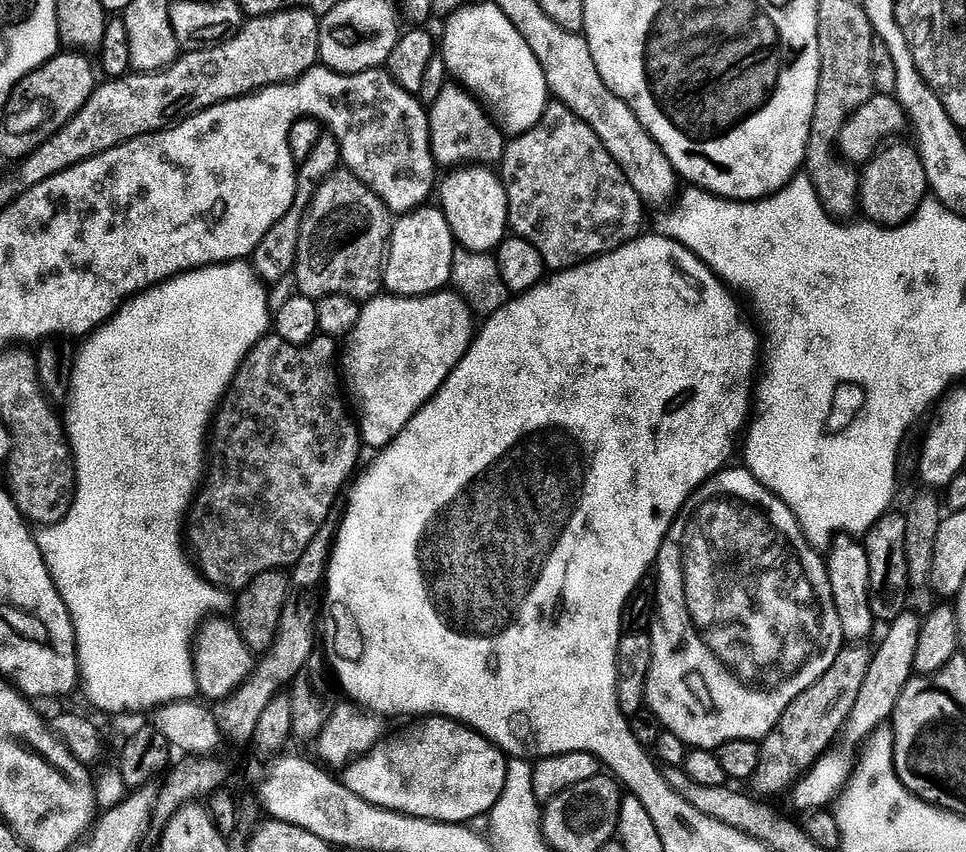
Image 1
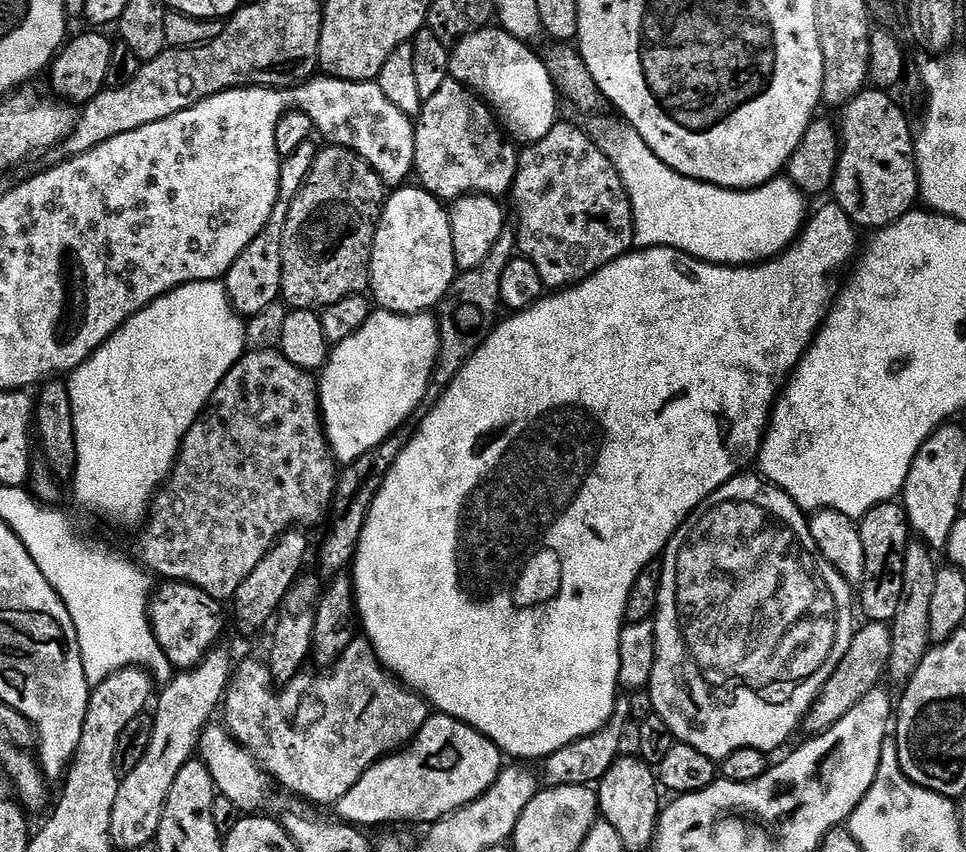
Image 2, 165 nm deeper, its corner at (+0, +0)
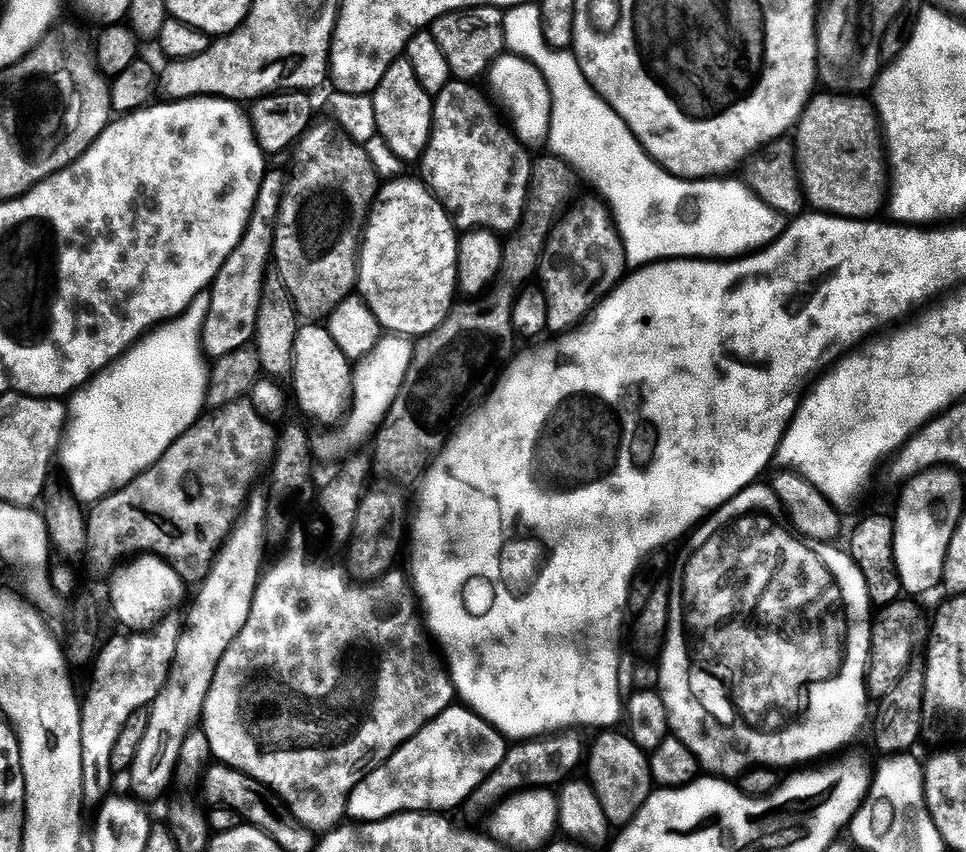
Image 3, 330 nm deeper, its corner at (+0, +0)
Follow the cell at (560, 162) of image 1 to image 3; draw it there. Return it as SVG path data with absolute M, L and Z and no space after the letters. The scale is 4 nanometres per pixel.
M603 199L580 200L556 221L540 257L538 280L548 303L547 331L563 334L575 329L592 309L624 279L630 265L611 211Z

